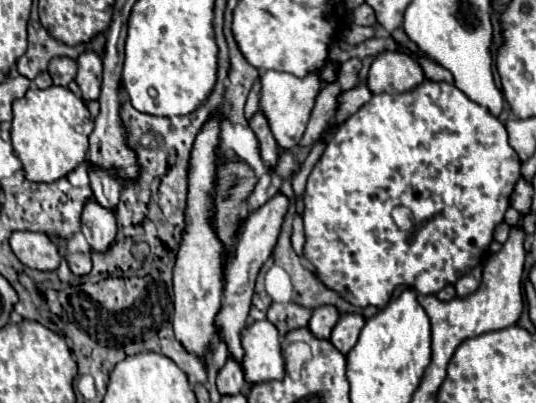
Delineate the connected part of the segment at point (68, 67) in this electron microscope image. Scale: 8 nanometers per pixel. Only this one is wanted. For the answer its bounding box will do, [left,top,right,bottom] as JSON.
[48,58,76,86]

